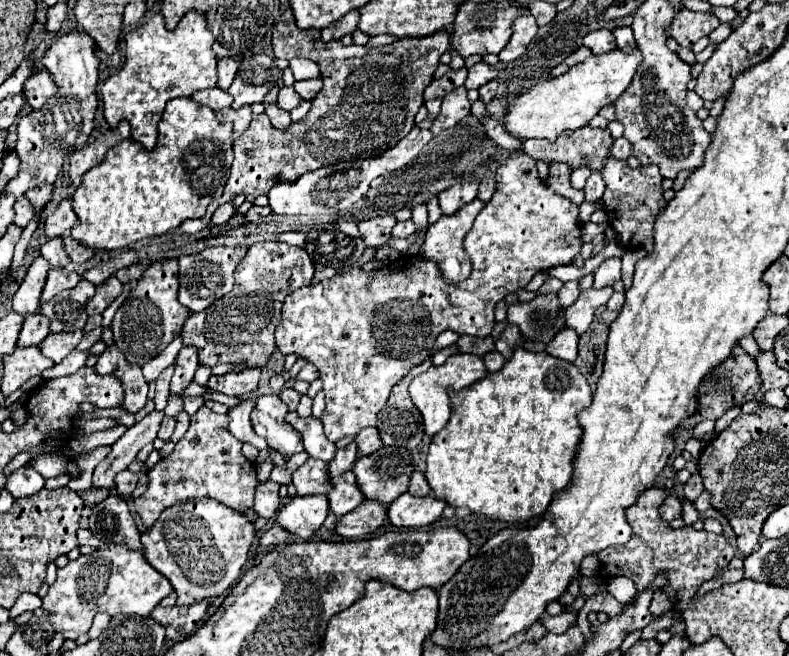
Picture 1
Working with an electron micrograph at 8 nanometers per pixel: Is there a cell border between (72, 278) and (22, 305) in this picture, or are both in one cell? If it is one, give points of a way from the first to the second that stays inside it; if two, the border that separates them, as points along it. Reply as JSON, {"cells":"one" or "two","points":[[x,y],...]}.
{"cells":"two","points":[[41,303],[41,295],[48,277],[48,272],[50,271],[51,267]]}

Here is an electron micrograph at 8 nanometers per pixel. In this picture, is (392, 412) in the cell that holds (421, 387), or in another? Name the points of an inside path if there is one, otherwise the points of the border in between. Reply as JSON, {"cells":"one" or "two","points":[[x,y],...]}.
{"cells":"two","points":[[425,433],[422,415],[410,398],[409,387],[416,376],[423,374],[433,365]]}

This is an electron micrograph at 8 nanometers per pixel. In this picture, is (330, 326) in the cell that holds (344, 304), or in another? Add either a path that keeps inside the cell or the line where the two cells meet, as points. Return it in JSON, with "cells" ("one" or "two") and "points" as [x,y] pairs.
{"cells":"one","points":[[342,318]]}

